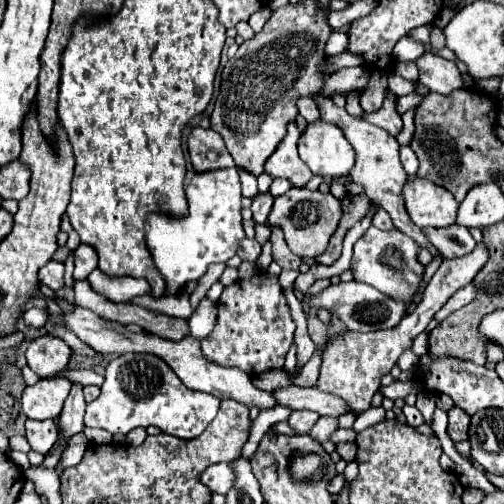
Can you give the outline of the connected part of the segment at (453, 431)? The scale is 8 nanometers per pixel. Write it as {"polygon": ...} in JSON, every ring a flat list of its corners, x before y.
{"polygon":[[453,406,447,414,449,414,447,432,449,432,451,440,453,440,453,442,465,440,465,438,467,438,467,430,469,430,469,420,471,420,471,416,469,416,465,410,459,410,457,406]]}

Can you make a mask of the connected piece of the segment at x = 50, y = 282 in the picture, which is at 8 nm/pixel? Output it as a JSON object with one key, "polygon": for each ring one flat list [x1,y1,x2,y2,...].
{"polygon":[[57,260,47,262,39,270,39,280,41,280,41,284,45,284,45,286,49,286,53,290,63,288,63,264,57,262]]}

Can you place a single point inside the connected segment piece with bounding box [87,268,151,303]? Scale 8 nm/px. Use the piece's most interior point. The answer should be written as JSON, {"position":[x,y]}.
{"position":[121,289]}

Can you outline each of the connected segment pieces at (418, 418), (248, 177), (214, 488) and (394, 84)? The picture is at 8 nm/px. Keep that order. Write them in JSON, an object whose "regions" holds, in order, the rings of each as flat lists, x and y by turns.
{"regions":[[[403,406,403,414,407,416,407,424,409,426,413,426,413,428,417,428,417,426,421,426,423,424,423,416,421,416,421,412,415,408,415,406]],[[239,168,239,176,241,176,241,186,243,186,243,196,253,198,259,192,257,190,257,178,255,178,255,174]],[[215,464,203,472,203,482,211,492,227,494,235,486,235,470,231,464]],[[393,74,393,76,389,76,389,88,391,88,395,94,399,94,399,96,405,96,405,94,411,94,411,92,415,92,415,82,403,80,401,76]]]}

